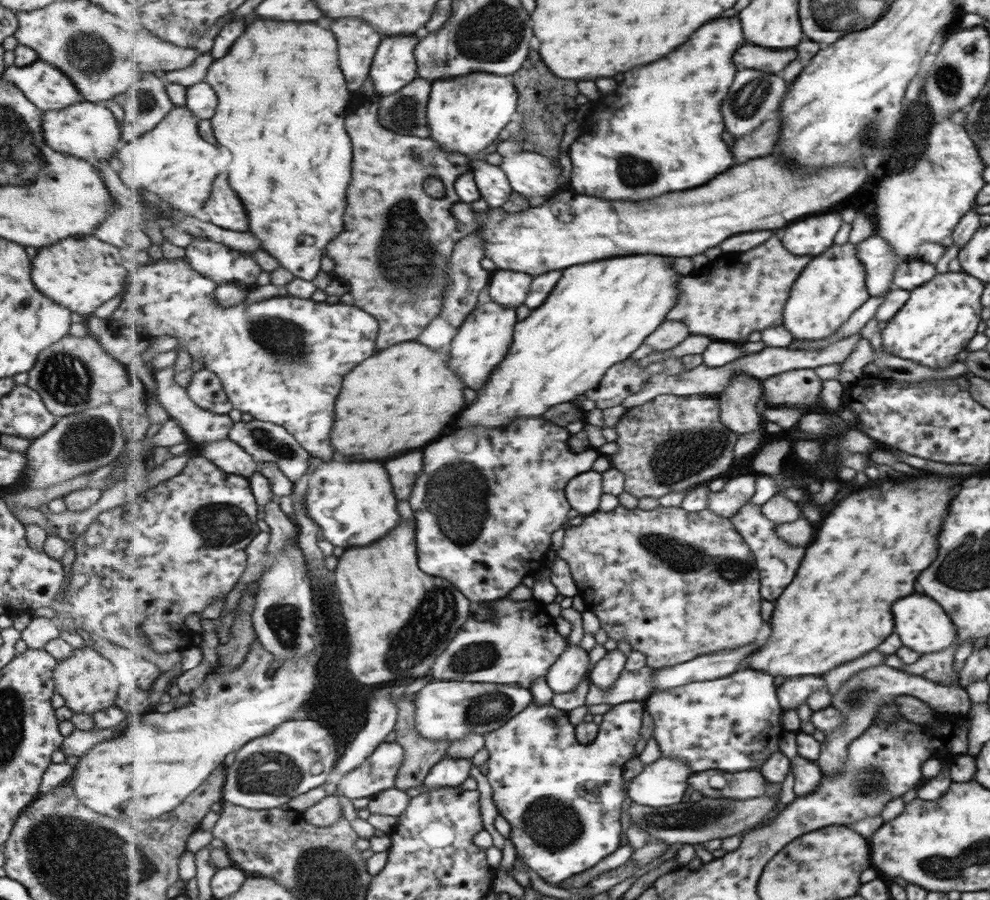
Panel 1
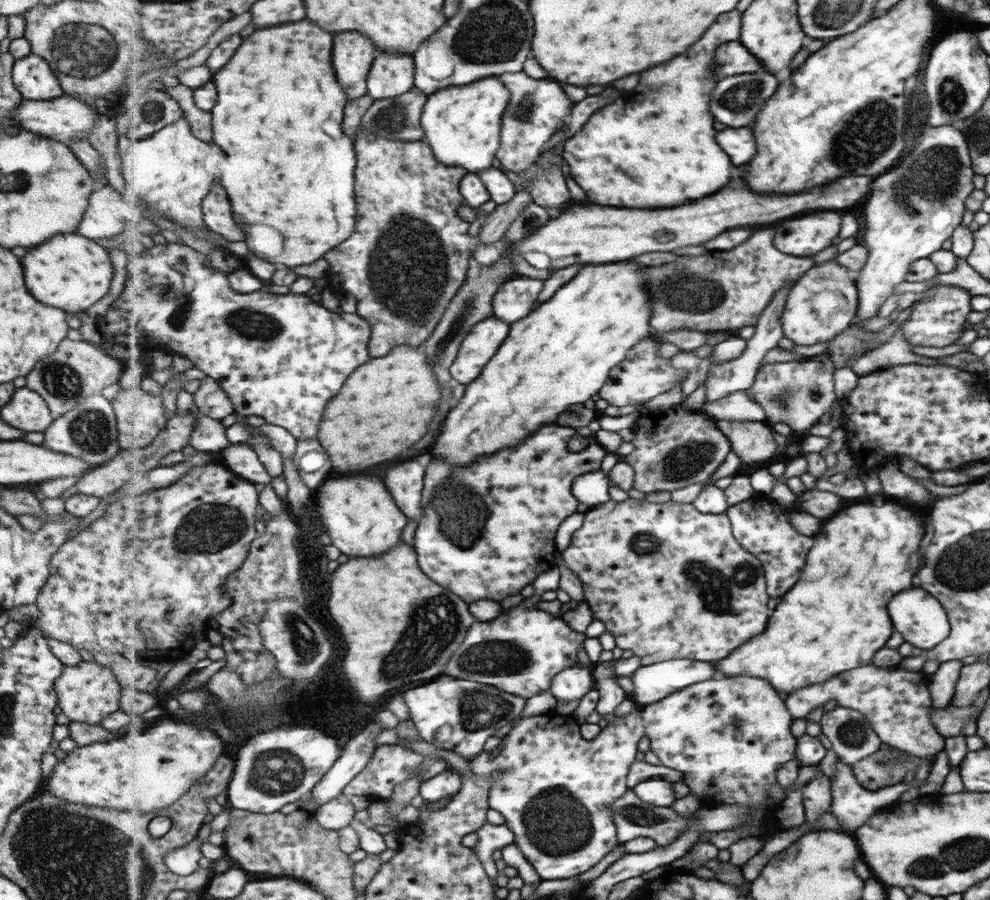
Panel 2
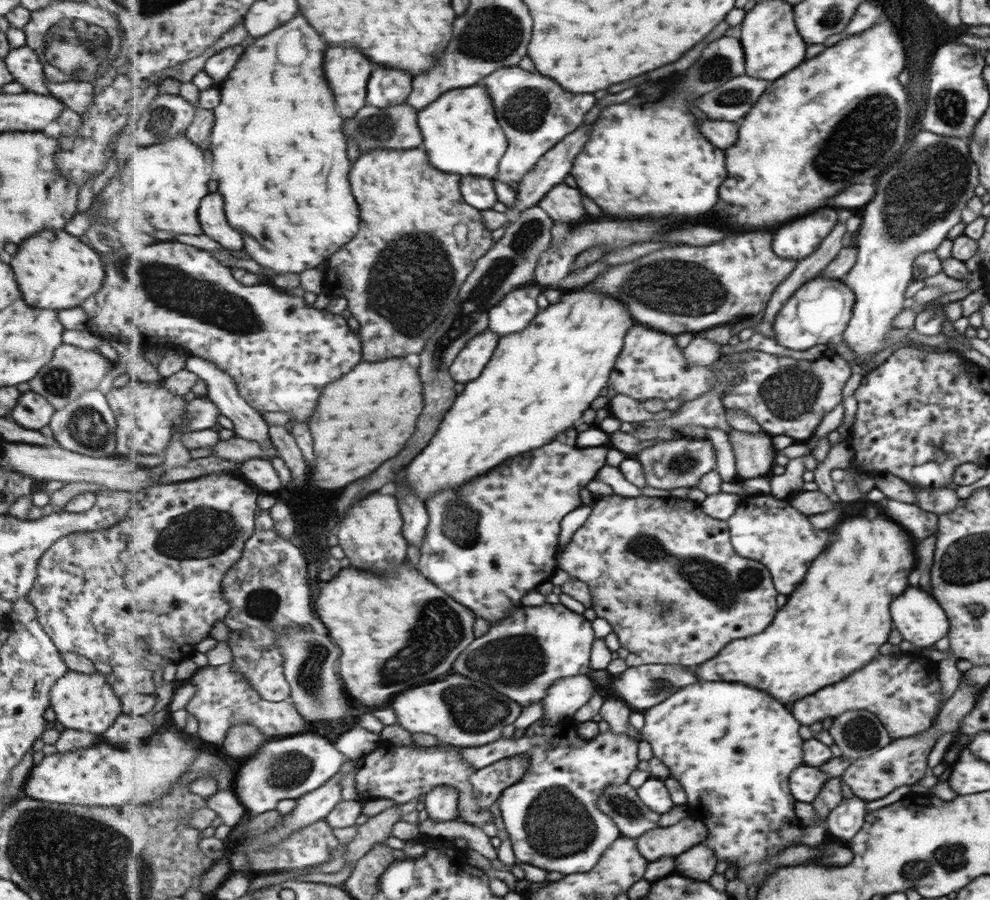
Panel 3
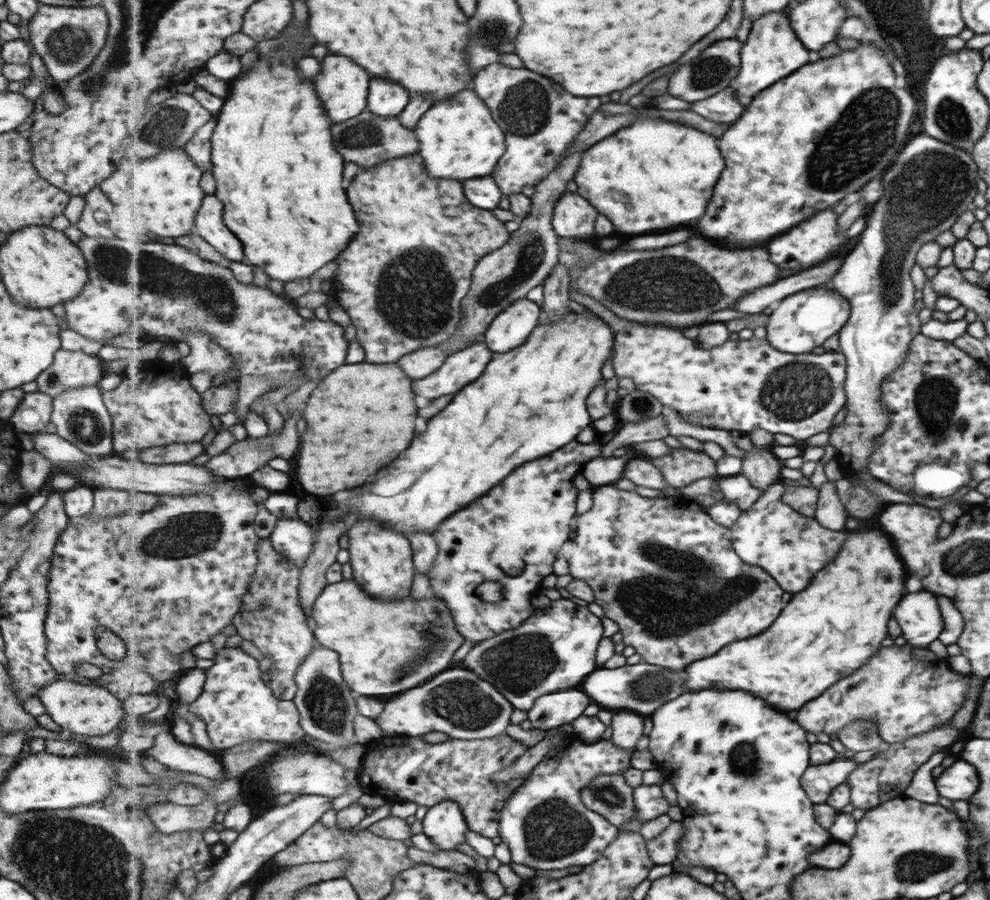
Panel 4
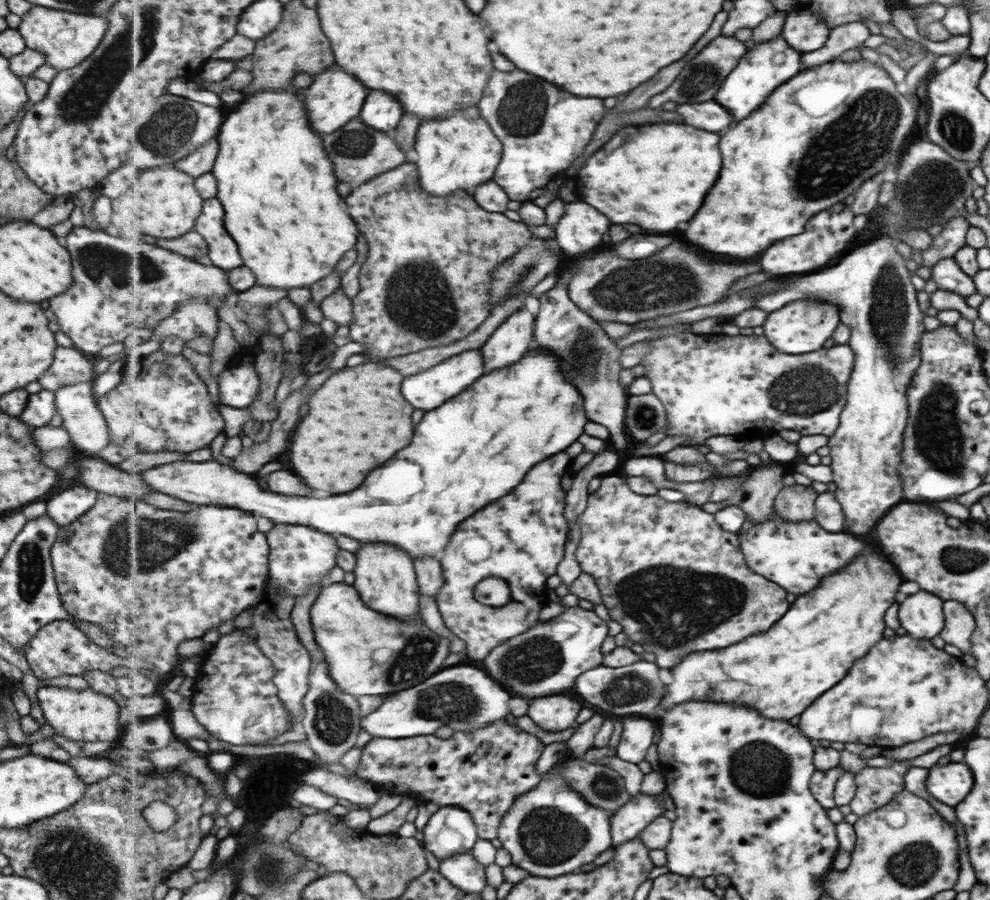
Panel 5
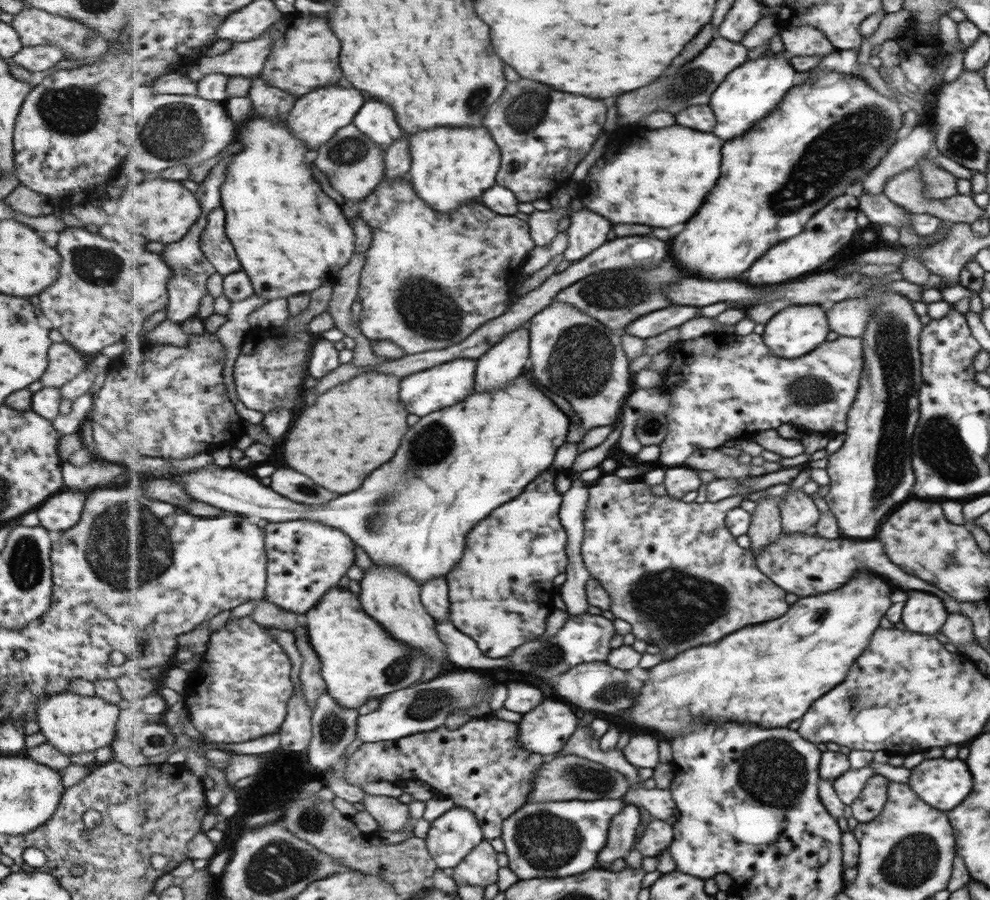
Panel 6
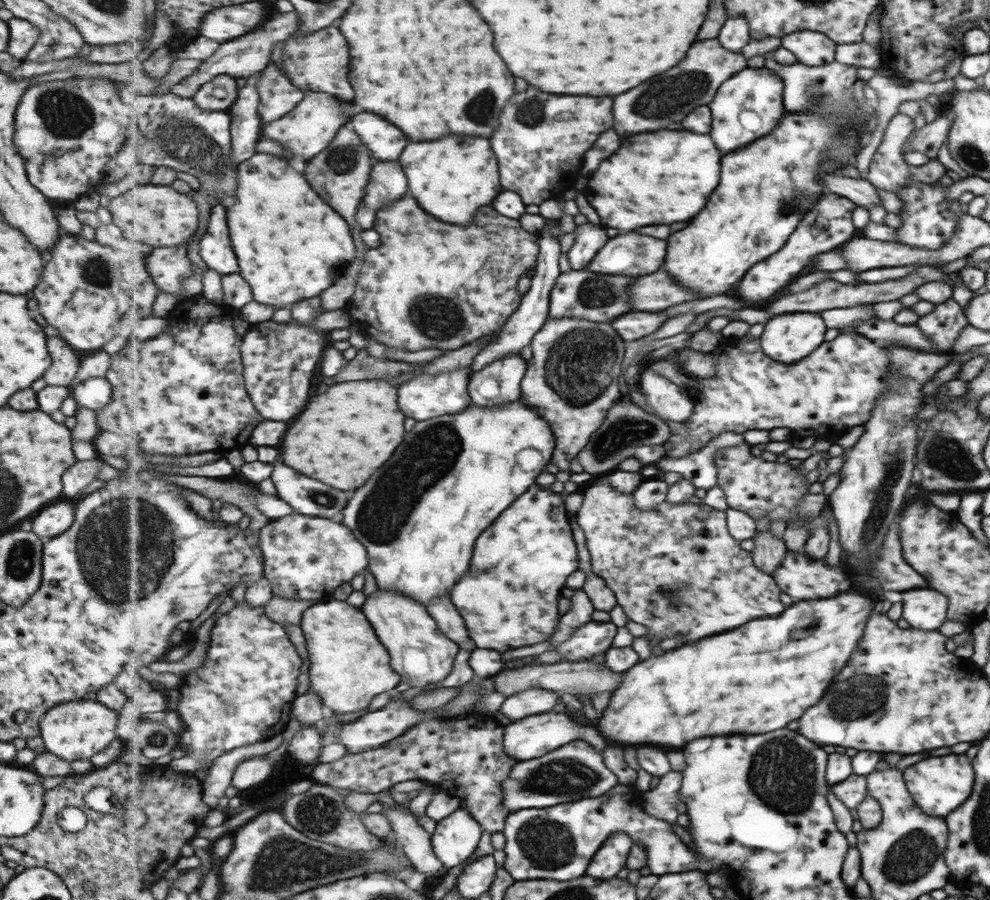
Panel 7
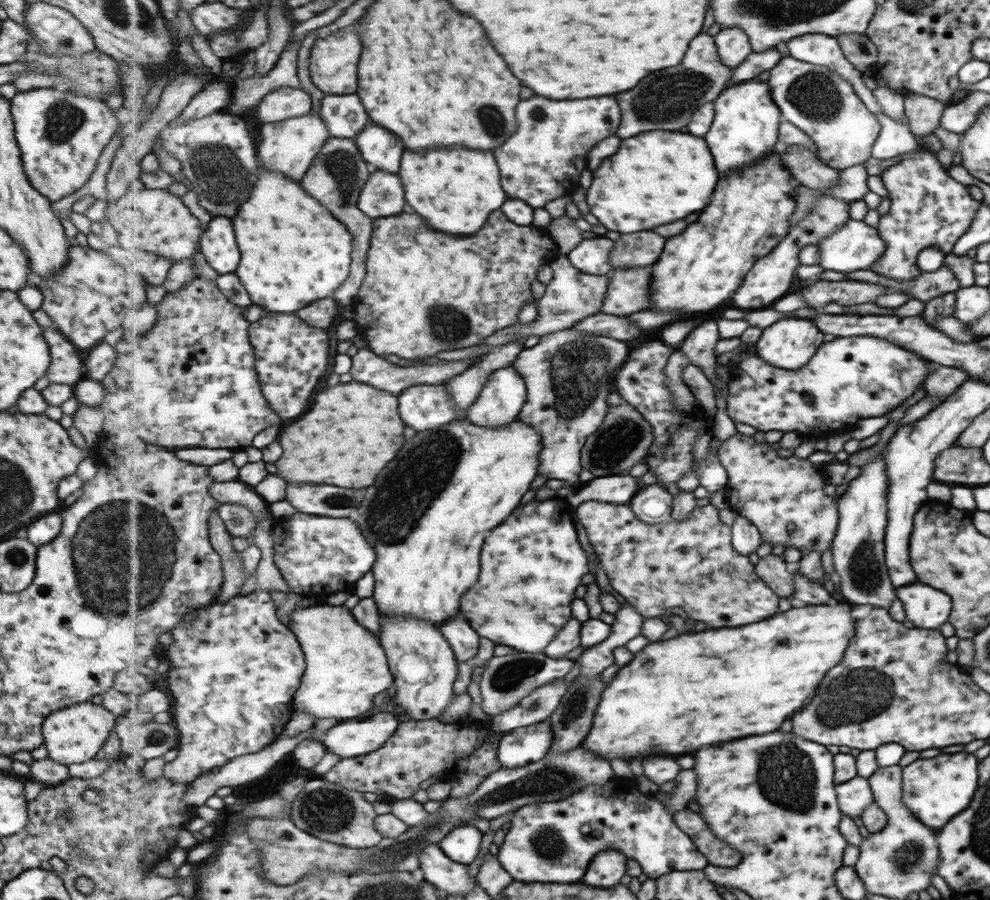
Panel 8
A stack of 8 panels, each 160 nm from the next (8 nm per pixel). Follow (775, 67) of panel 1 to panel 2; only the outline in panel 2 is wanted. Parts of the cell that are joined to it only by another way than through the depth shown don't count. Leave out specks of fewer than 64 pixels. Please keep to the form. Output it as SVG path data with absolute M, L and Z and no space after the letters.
M737 40L720 46L716 52L716 60L717 66L712 66L712 69L717 70L717 78L721 80L735 74L759 72L764 68L763 64L753 56L749 47Z

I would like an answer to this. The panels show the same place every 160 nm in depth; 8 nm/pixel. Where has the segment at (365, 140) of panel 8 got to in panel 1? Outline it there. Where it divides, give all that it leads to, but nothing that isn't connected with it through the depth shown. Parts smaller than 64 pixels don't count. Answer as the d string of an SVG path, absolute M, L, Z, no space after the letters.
M389 36L381 50L377 50L370 78L373 80L375 94L388 97L398 93L404 86L419 76L416 59L417 36Z

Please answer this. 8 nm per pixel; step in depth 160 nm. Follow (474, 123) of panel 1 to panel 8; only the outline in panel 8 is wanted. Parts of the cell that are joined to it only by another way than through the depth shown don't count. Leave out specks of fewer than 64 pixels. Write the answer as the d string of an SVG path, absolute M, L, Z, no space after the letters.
M439 148L405 152L401 172L407 190L407 202L421 214L429 226L449 234L479 232L493 210L499 210L509 200L501 186L501 174L493 152L467 148Z

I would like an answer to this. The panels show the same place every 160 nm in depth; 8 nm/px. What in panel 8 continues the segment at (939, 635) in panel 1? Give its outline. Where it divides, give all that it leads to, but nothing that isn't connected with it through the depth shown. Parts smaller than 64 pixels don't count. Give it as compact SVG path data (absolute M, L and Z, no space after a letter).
M925 584L901 586L897 588L897 600L901 600L905 619L913 627L939 628L947 622L949 596L935 588L929 588Z

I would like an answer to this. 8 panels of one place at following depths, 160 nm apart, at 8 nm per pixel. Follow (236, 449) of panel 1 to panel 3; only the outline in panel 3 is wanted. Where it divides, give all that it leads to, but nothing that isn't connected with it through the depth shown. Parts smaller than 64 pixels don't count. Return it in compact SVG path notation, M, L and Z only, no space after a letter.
M252 458L242 463L240 472L245 479L265 494L276 494L281 490L282 480L273 463L265 458Z

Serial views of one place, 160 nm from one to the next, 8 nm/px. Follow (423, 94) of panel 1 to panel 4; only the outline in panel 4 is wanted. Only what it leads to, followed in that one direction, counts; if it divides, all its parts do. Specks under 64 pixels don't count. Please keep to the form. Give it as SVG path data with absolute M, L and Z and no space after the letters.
M369 110L333 126L333 134L337 134L337 146L341 146L345 160L356 164L360 169L381 166L383 162L414 155L421 147L415 130L405 128L400 117L379 116Z

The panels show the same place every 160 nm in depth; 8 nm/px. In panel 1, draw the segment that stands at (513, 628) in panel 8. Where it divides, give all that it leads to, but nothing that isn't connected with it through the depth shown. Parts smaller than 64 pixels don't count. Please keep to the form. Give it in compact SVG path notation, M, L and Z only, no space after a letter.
M517 418L511 426L503 428L485 428L485 426L475 426L467 430L459 430L453 436L447 436L425 450L425 474L417 478L412 496L409 502L415 510L416 532L421 570L434 577L449 579L456 587L473 603L486 601L496 601L505 598L513 588L522 584L525 577L536 576L543 569L551 569L553 562L548 560L548 552L551 550L551 534L562 528L563 522L567 520L571 512L571 503L566 497L566 486L579 474L591 471L593 462L602 456L597 448L590 448L587 452L573 452L569 446L571 435L567 428L545 420L545 418Z

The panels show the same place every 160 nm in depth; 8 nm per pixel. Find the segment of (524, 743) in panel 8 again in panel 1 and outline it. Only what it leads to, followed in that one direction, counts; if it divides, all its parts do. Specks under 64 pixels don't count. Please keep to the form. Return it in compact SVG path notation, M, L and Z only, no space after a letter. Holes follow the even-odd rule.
M580 645L570 646L565 650L545 680L557 694L563 694L569 699L570 694L587 678L591 671L589 654ZM586 675L586 677L585 677Z

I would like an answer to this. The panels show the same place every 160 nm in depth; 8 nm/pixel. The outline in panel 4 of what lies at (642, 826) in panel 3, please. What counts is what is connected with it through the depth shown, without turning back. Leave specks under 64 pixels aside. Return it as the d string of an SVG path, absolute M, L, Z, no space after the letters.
M602 774L584 790L582 797L587 807L599 814L605 815L605 818L608 818L609 822L612 822L618 828L622 828L628 822L632 822L634 818L638 818L634 792L635 789L622 774Z

